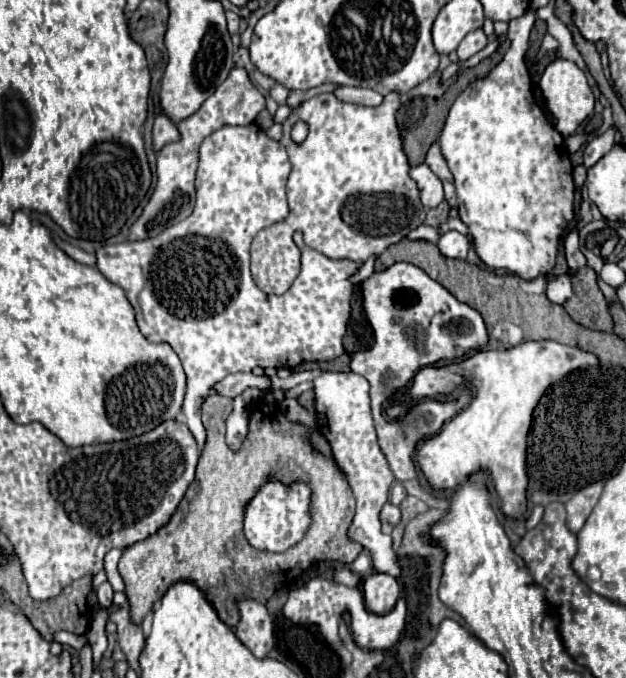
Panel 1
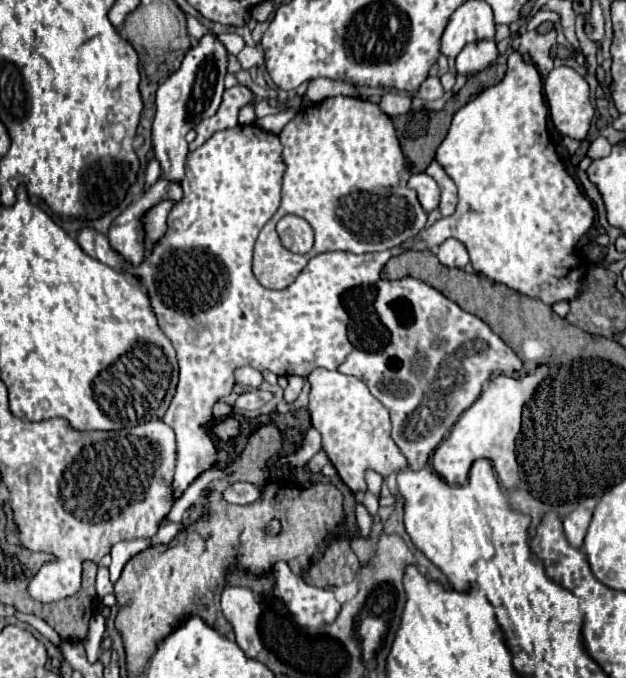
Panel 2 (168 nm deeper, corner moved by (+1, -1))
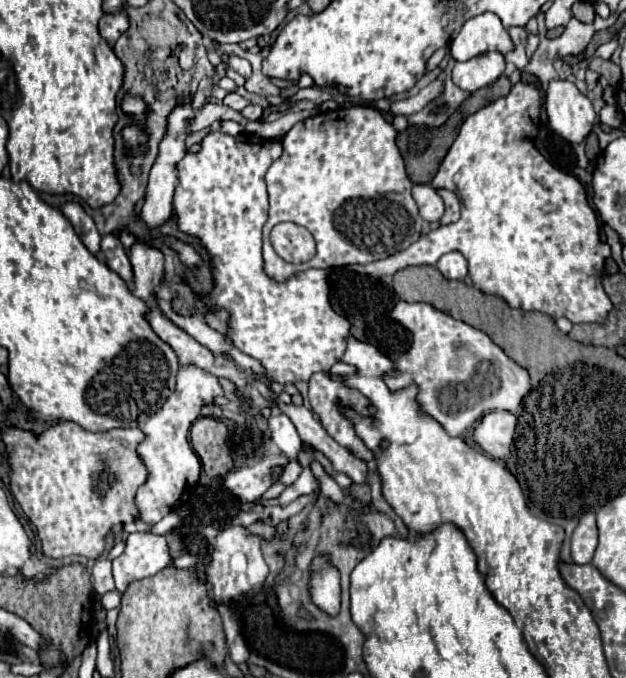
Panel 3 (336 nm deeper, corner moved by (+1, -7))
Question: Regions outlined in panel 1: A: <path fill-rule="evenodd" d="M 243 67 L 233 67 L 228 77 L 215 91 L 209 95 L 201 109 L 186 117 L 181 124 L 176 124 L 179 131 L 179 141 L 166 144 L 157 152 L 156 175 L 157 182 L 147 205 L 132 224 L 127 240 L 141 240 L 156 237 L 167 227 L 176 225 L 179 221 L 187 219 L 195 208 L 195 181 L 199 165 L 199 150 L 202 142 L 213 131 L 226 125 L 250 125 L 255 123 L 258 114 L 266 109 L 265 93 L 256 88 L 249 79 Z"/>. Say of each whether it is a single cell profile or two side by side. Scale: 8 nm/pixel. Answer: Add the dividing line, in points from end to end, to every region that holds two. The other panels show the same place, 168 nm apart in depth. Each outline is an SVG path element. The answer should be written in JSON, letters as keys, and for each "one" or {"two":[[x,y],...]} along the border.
{"A":"one"}

